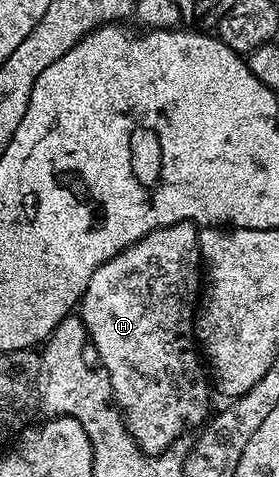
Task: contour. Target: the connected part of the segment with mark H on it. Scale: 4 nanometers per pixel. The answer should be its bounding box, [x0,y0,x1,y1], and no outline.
[77,222,213,456]

